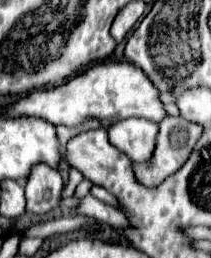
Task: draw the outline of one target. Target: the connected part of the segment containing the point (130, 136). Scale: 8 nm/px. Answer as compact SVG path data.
M129 117L117 121L109 129L109 139L113 145L119 145L119 149L127 153L133 163L147 163L155 149L157 131L159 127L153 121L141 117Z

